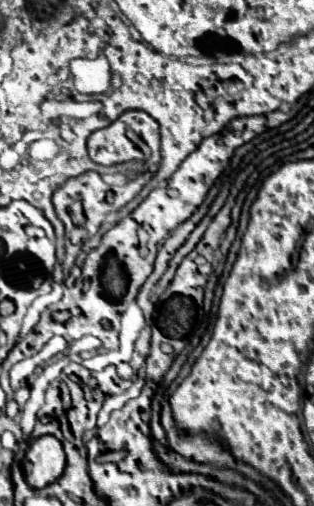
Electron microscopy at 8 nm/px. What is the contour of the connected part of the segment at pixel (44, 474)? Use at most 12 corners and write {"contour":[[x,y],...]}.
{"contour":[[44,435],[22,459],[32,489],[54,483],[66,467],[62,443]]}

